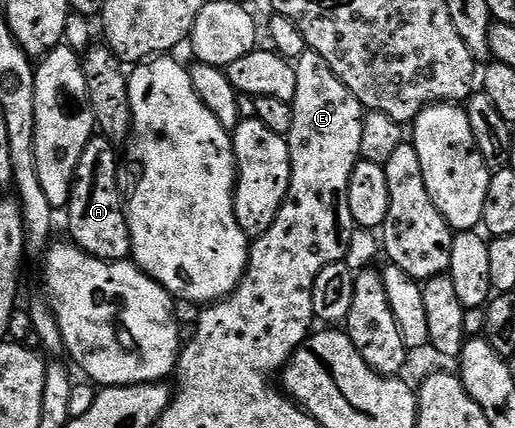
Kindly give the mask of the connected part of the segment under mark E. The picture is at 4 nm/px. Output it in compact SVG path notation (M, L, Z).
M306 51L295 60L294 67L298 90L291 102L294 126L290 126L290 134L286 137L292 167L288 197L270 230L255 237L250 248L248 270L239 288L231 296L201 311L204 313L196 324L196 333L189 344L187 341L183 345L178 361L178 387L183 392L232 392L232 388L228 388L228 368L260 368L279 373L313 331L312 291L318 274L322 274L326 266L339 264L347 257L351 236L357 229L350 214L348 191L350 174L354 174L354 166L361 161L360 143L366 109L332 73L322 54Z

